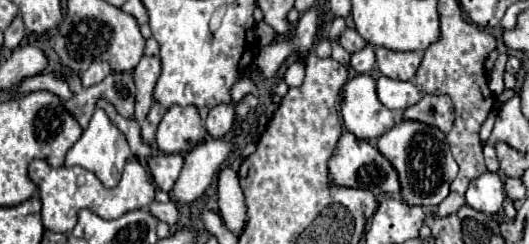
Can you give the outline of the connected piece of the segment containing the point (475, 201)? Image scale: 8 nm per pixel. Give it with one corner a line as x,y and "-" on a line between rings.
485,173
477,179
473,179
473,183
469,183
469,189
465,193
467,205
471,205
473,209
493,215
503,207
503,199
505,199
505,187
503,181
497,173

